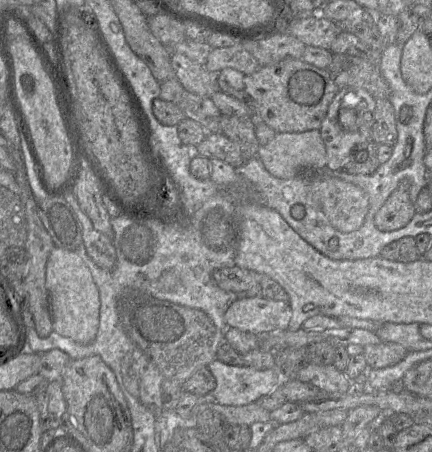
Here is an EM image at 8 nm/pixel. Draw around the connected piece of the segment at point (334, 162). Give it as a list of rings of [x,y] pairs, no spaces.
[[[341,87],[338,90],[319,129],[326,148],[327,170],[332,172],[342,170],[352,149],[360,143],[371,140],[375,105],[376,99],[365,89]]]

